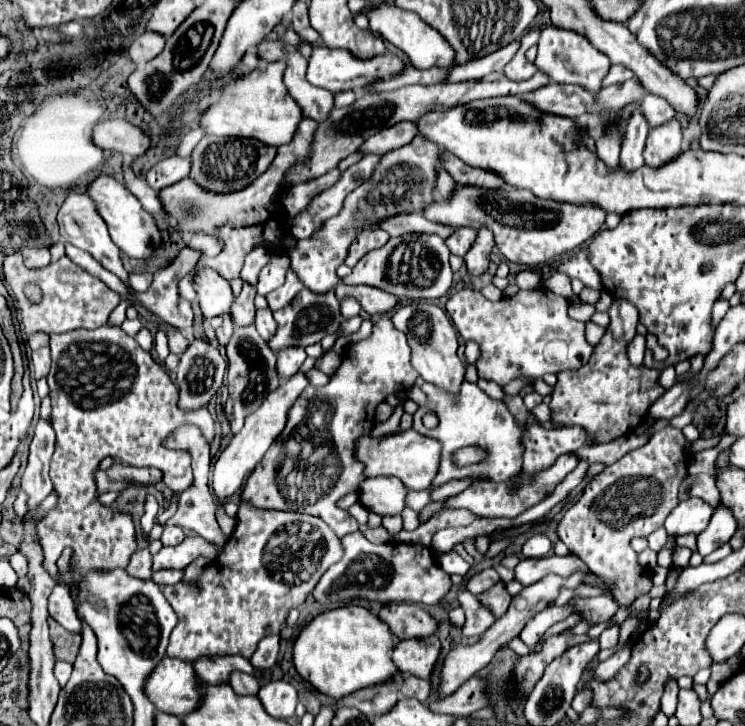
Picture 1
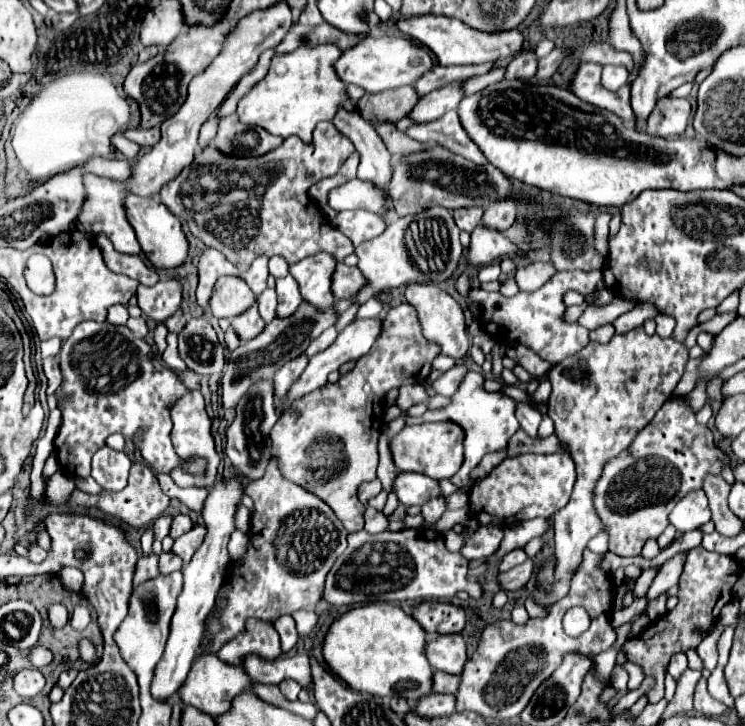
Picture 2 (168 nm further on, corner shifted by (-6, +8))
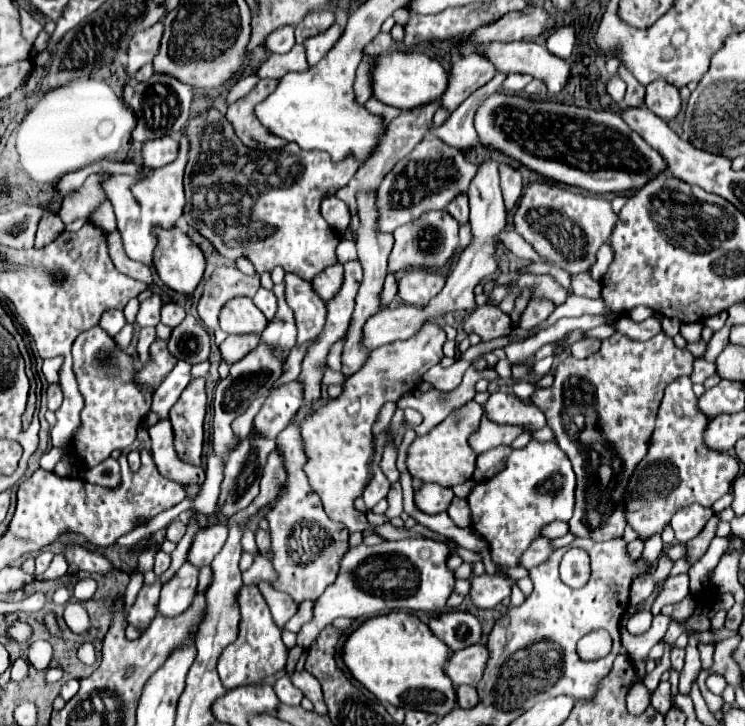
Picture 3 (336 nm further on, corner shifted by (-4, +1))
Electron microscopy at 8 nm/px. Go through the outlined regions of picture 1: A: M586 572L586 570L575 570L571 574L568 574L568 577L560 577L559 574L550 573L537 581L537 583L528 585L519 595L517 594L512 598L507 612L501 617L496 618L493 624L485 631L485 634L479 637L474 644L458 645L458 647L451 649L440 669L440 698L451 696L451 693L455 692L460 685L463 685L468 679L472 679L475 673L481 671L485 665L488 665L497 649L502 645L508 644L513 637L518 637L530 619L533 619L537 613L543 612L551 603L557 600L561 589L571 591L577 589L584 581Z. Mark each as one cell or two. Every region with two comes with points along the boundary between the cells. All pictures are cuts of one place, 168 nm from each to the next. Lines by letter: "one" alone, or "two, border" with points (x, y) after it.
A: one

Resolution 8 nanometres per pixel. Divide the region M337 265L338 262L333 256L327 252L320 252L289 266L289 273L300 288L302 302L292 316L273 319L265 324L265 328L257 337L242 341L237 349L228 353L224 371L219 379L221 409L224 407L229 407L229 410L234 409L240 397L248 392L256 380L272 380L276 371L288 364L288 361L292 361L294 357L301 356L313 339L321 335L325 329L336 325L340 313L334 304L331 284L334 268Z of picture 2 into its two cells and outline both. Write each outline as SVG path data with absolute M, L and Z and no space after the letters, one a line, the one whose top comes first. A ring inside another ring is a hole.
M327 252L315 253L289 266L289 273L297 281L302 300L316 308L326 309L334 304L331 291L334 268L338 262Z
M302 300L292 316L273 319L265 324L265 328L257 337L242 341L237 349L228 353L224 371L220 375L221 409L224 407L229 407L229 410L234 409L240 397L248 392L256 380L272 380L276 371L288 364L288 361L292 361L294 357L301 356L313 339L321 335L325 329L336 325L339 315L335 304L320 309Z

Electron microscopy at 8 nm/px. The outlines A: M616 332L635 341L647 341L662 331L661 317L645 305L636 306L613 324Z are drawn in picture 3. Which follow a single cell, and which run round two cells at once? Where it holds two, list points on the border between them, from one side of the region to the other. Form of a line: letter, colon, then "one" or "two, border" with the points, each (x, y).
A: two, border (627, 315), (635, 321), (641, 321), (650, 315), (654, 315)

